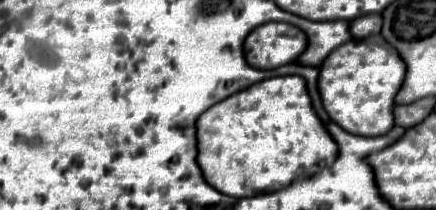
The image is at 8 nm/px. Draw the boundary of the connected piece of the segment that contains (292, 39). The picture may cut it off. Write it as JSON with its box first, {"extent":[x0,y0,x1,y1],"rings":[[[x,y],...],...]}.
{"extent":[244,22,308,70],"rings":[[[270,22],[254,28],[246,42],[244,54],[252,68],[274,70],[294,62],[308,46],[308,36],[286,22]]]}

